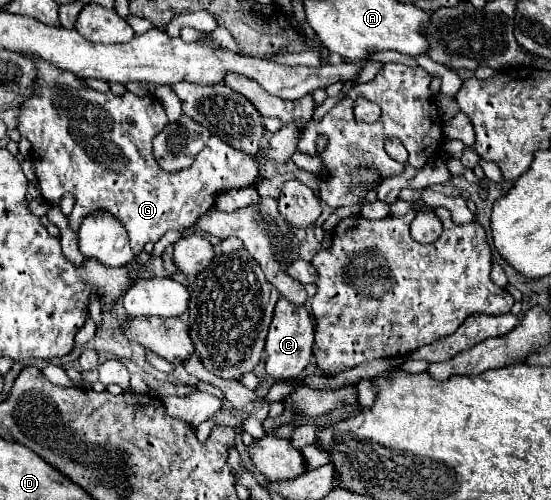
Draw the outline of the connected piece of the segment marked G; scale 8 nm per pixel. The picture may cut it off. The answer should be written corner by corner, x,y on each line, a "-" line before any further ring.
36,62
38,82
34,94
22,104
18,114
18,130
24,138
32,142
32,162
38,176
38,186
44,200
50,206
58,206
66,192
74,196
74,210
68,216
68,226
76,232
82,220
92,212
108,212
118,218
128,232
130,246
136,254
144,250
146,242
158,242
168,230
180,230
192,226
202,214
214,206
214,196
232,188
252,186
258,178
258,166
252,156
230,148
218,138
218,142
208,142
204,152
200,152
190,168
178,170
174,174
162,172
152,154
152,138
160,132
168,118
164,106
156,96
136,96
126,92
124,96
114,96
112,92
100,94
80,84
68,72
56,70
48,62

